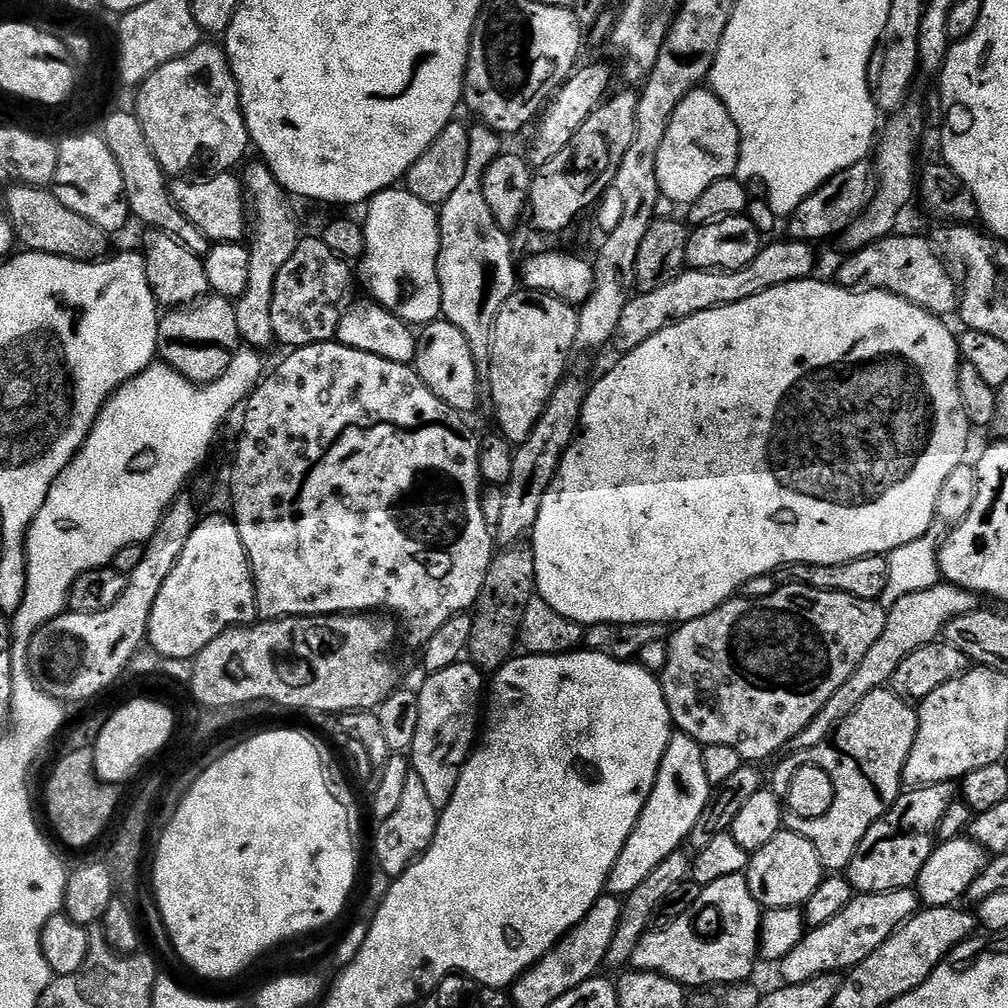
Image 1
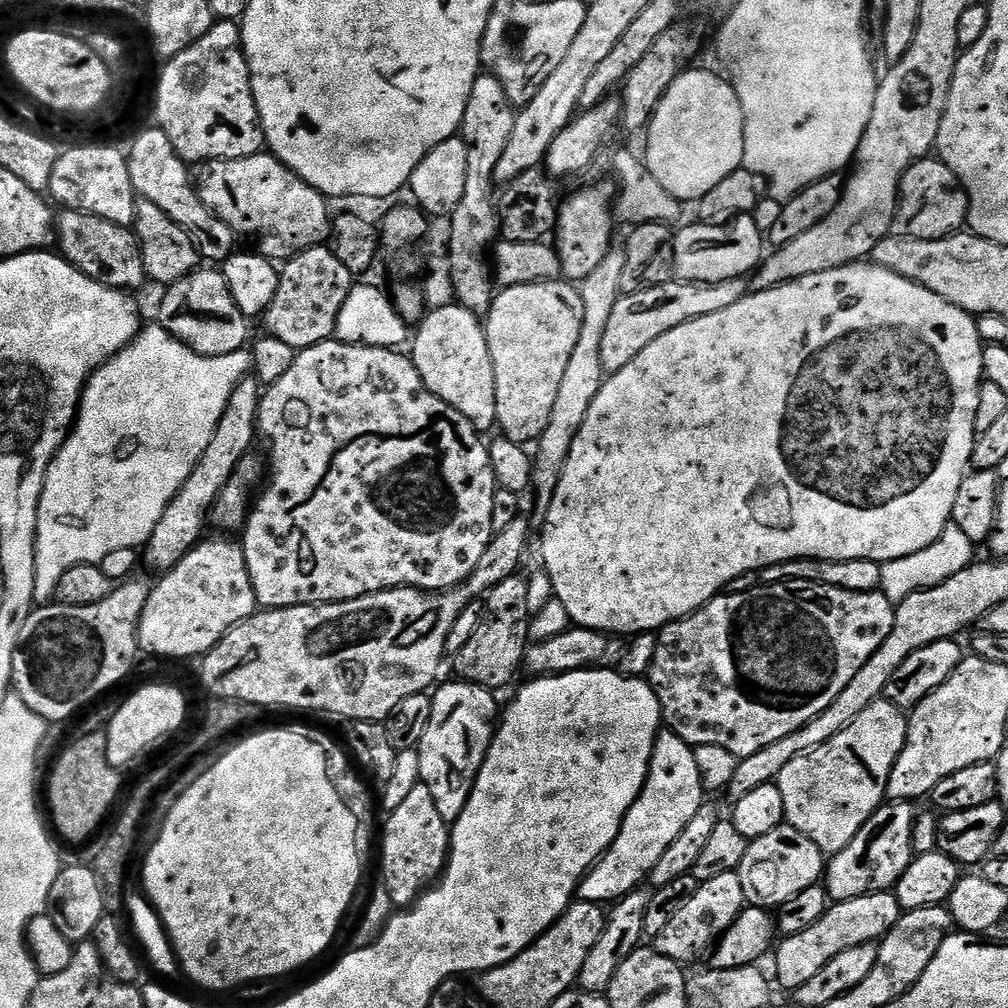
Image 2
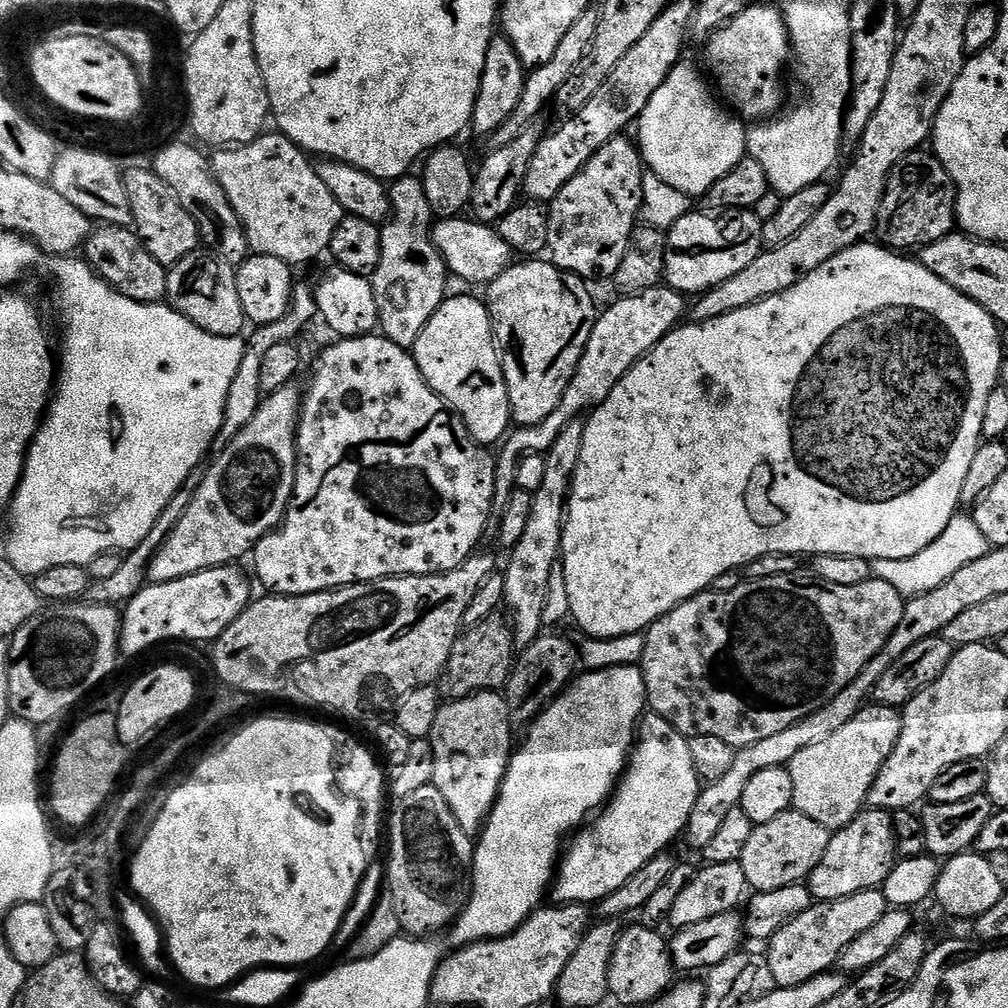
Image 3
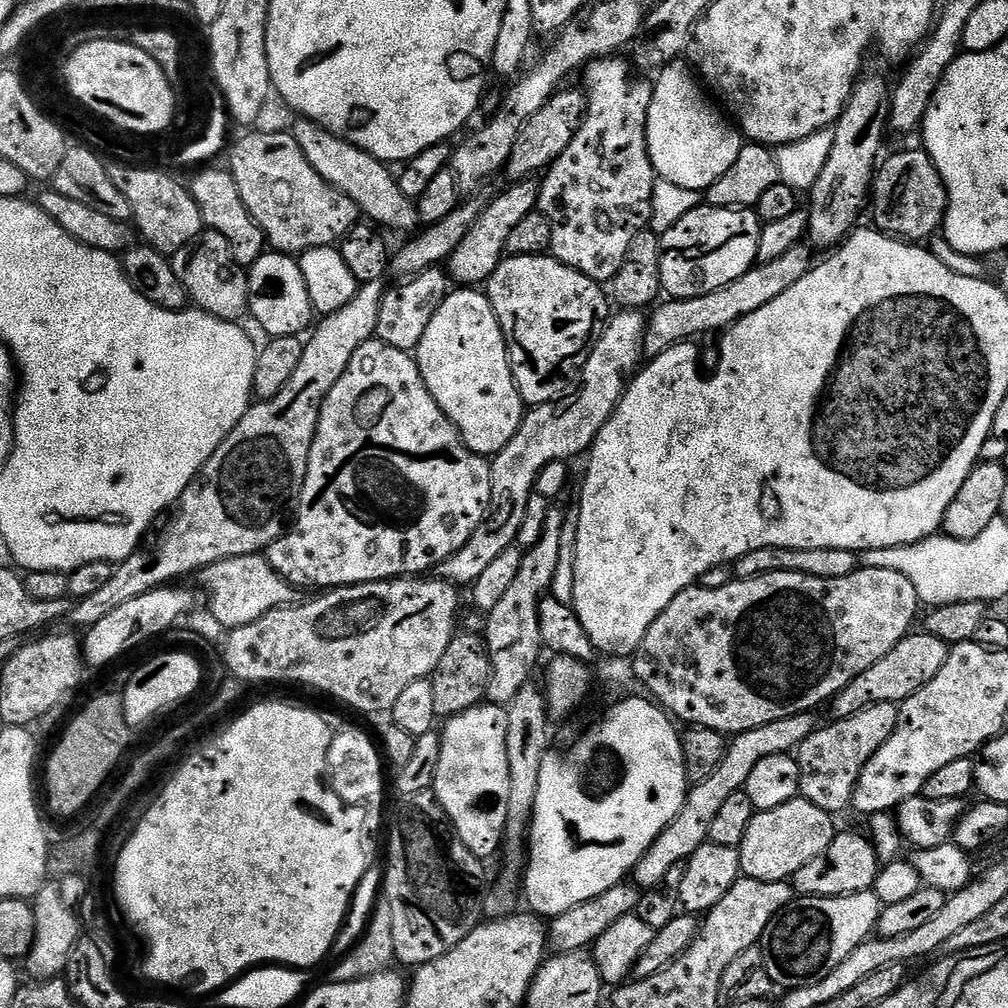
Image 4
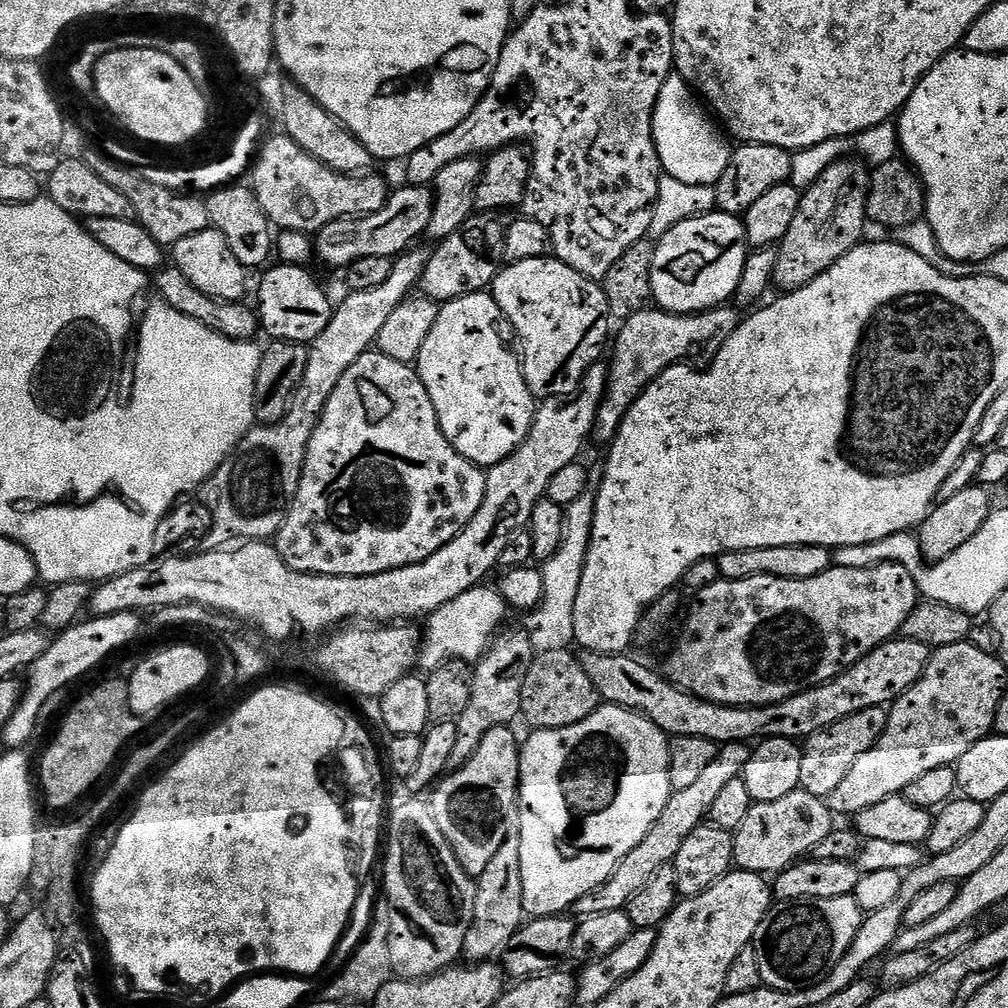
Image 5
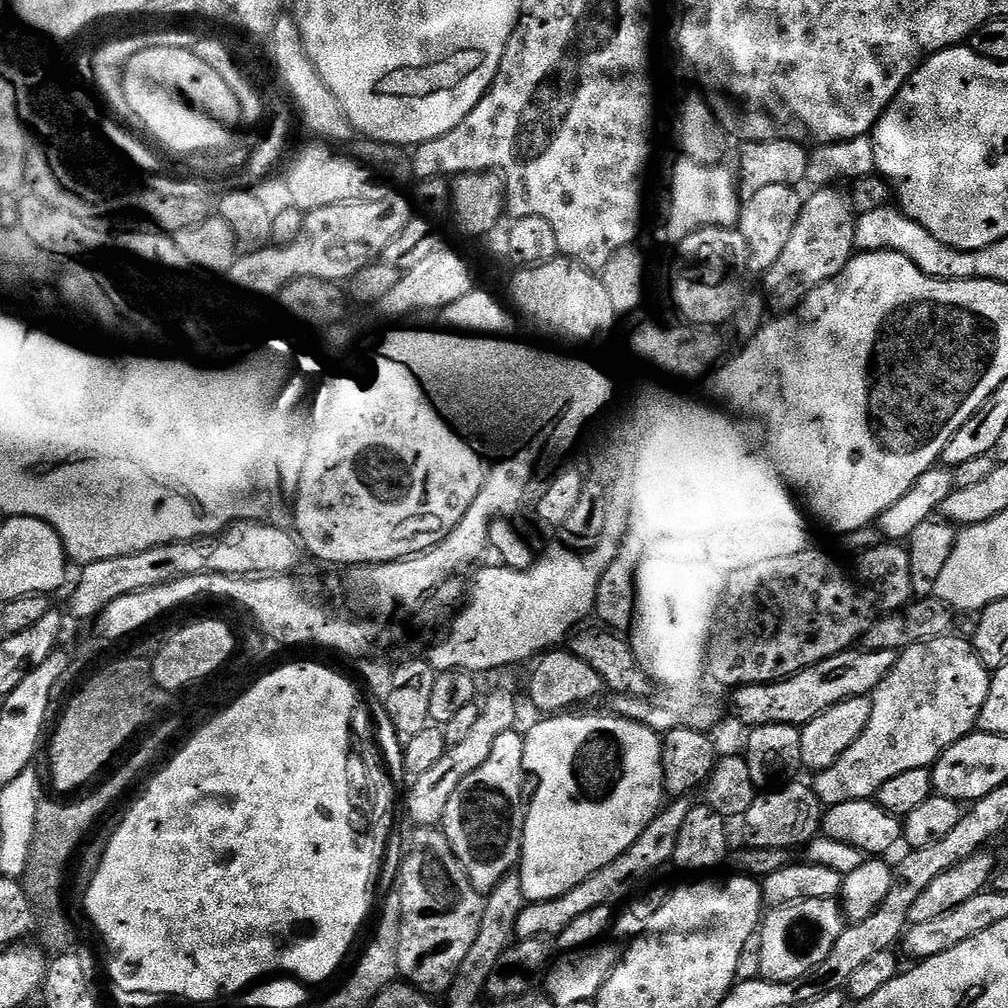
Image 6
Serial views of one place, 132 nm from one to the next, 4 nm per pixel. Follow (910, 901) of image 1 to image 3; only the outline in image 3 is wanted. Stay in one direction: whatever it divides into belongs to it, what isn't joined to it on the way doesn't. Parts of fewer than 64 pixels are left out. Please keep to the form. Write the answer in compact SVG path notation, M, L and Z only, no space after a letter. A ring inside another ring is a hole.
M875 888L850 894L841 900L813 903L811 908L786 922L786 926L779 928L767 941L766 955L774 982L779 987L789 988L829 971L839 961L842 950L846 950L846 946L850 946L858 934L870 930L870 926L874 926L874 922L878 922L878 918L882 918L889 907L883 891Z

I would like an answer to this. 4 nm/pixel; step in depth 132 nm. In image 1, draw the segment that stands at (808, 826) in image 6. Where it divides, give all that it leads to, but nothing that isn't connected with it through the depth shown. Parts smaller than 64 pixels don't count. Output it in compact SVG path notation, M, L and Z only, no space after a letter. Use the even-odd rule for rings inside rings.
M782 830L766 842L757 852L751 853L748 861L748 885L750 894L760 903L761 909L800 908L808 901L810 894L818 890L826 870L818 858L818 850L802 834Z

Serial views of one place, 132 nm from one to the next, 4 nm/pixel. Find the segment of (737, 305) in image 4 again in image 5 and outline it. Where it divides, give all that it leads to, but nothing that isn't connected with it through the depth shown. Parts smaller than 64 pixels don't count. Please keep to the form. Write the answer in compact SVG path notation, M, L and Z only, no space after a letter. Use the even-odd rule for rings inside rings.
M649 306L644 311L634 314L629 320L619 325L620 333L615 333L616 349L608 364L608 391L600 402L596 415L595 439L610 442L620 429L622 418L630 406L658 377L672 365L687 361L688 355L695 348L709 348L712 354L720 351L721 346L738 330L742 316L732 306L711 308L705 312L691 312L679 316L676 312L666 312L656 306Z

